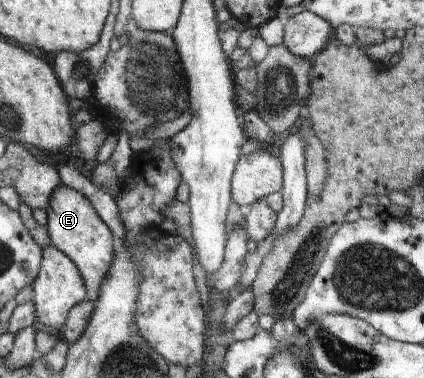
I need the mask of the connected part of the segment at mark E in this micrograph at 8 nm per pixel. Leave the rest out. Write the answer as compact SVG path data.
M64 184L53 192L48 207L44 211L47 213L45 227L51 243L76 263L87 286L87 300L94 302L96 306L103 282L109 276L109 270L115 260L111 230L103 224L103 220L91 208L91 203L87 202L85 196L81 196L79 191Z

